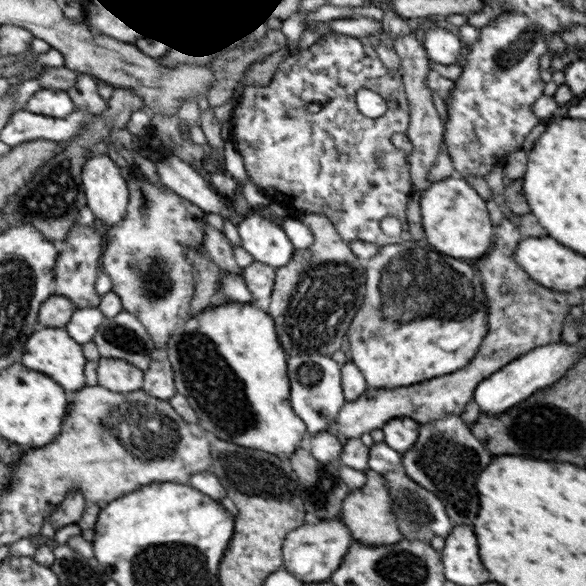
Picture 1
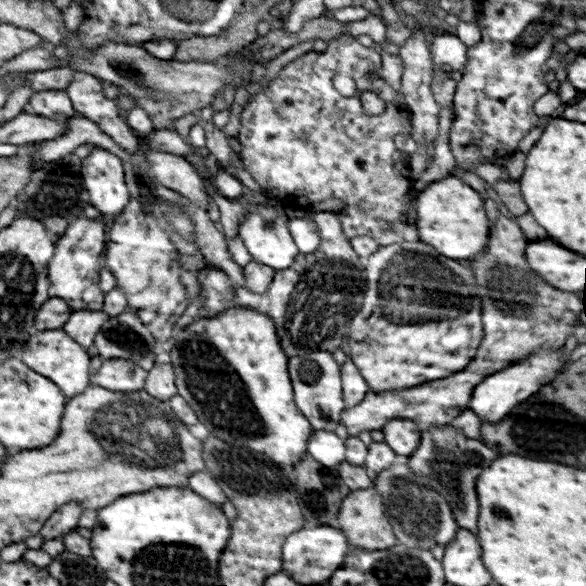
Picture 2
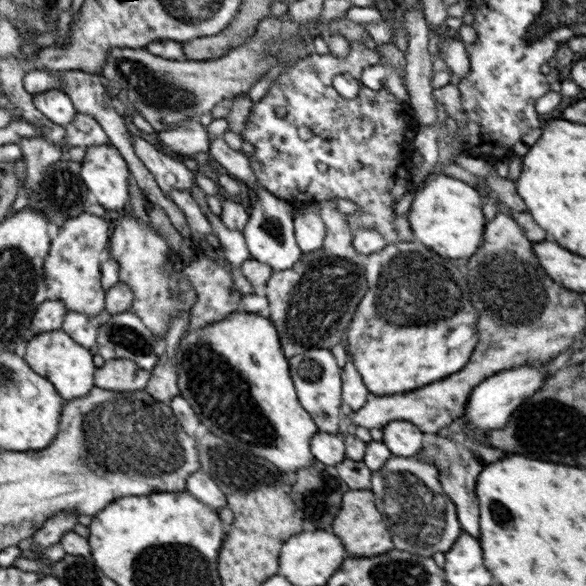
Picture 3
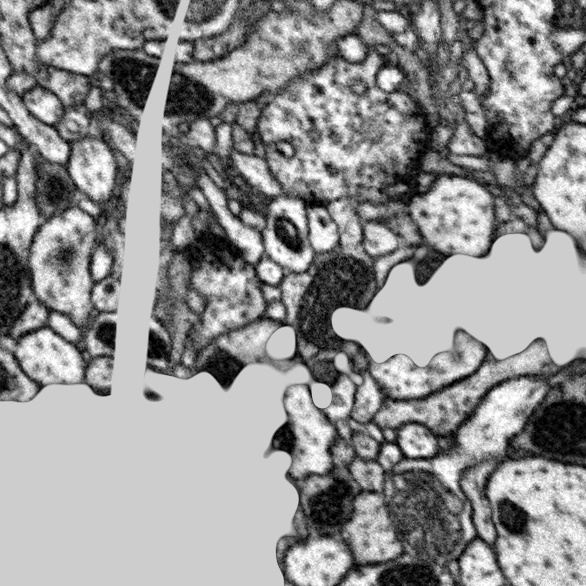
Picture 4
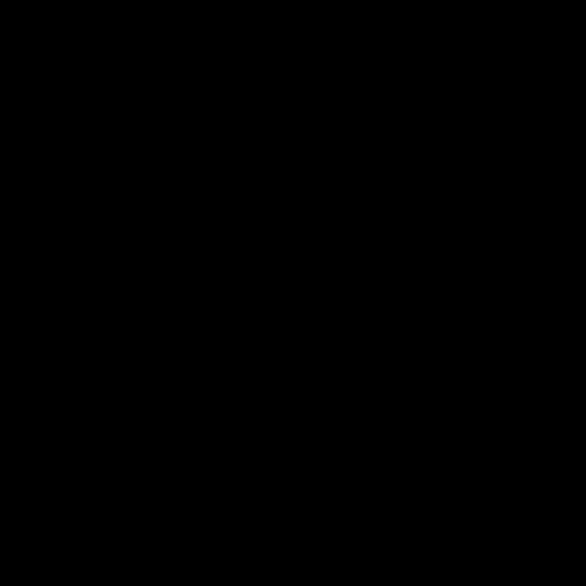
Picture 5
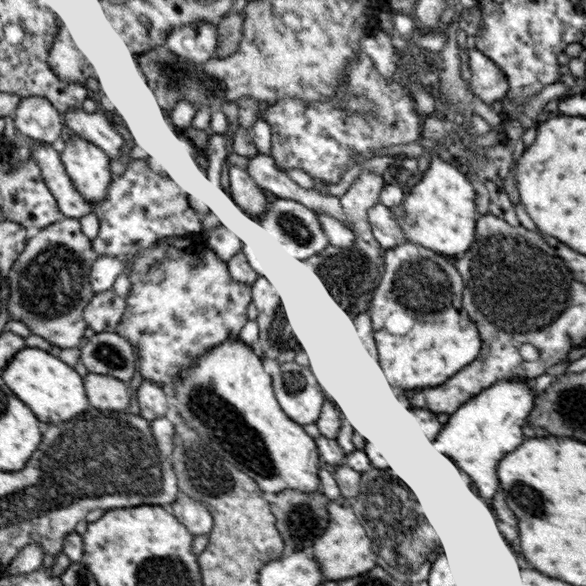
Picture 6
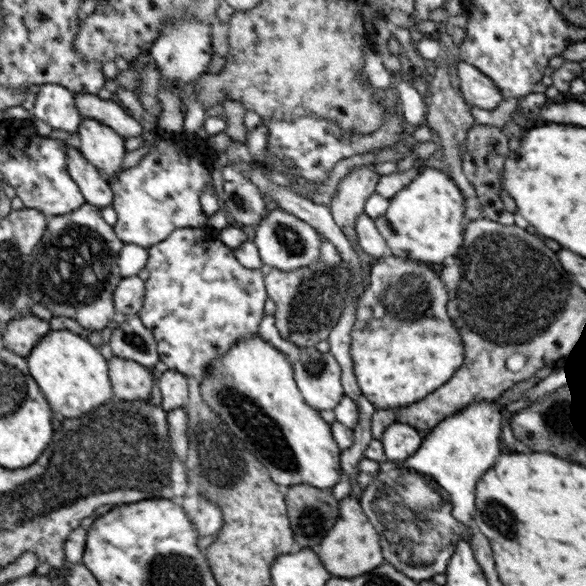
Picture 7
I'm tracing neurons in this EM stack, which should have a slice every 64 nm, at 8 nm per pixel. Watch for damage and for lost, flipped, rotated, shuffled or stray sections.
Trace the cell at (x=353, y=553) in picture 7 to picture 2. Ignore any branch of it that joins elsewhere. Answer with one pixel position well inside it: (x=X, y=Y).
(x=363, y=518)

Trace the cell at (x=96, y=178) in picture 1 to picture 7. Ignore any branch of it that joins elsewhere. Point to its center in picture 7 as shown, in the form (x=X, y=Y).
(x=103, y=148)

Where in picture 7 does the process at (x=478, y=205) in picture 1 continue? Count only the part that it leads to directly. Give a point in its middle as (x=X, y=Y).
(x=425, y=222)

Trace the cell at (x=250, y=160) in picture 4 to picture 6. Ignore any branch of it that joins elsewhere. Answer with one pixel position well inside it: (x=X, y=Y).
(x=262, y=168)

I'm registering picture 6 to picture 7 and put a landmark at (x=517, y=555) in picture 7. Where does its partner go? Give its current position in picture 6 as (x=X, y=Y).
(x=548, y=534)

